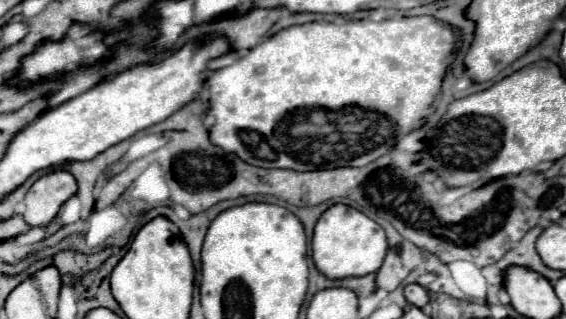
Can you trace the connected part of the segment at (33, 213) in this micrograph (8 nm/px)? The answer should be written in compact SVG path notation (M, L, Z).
M57 170L41 176L25 196L25 222L31 228L45 228L75 192L77 182L69 172Z

